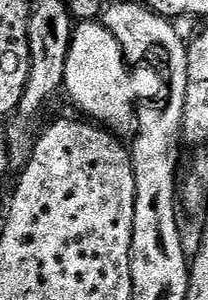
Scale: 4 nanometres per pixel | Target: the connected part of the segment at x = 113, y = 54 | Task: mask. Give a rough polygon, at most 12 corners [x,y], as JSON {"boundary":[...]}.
{"boundary":[[97,20],[75,28],[64,93],[91,122],[131,128],[145,68]]}

